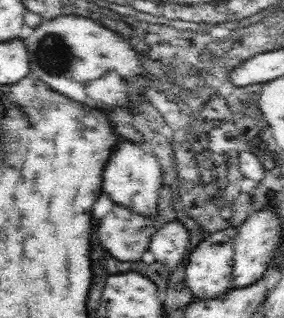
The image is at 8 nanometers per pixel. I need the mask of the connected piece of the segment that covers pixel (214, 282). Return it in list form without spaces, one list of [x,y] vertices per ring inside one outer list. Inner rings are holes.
[[[225,230],[206,234],[206,238],[186,256],[184,279],[196,299],[216,299],[233,287],[233,236]]]

